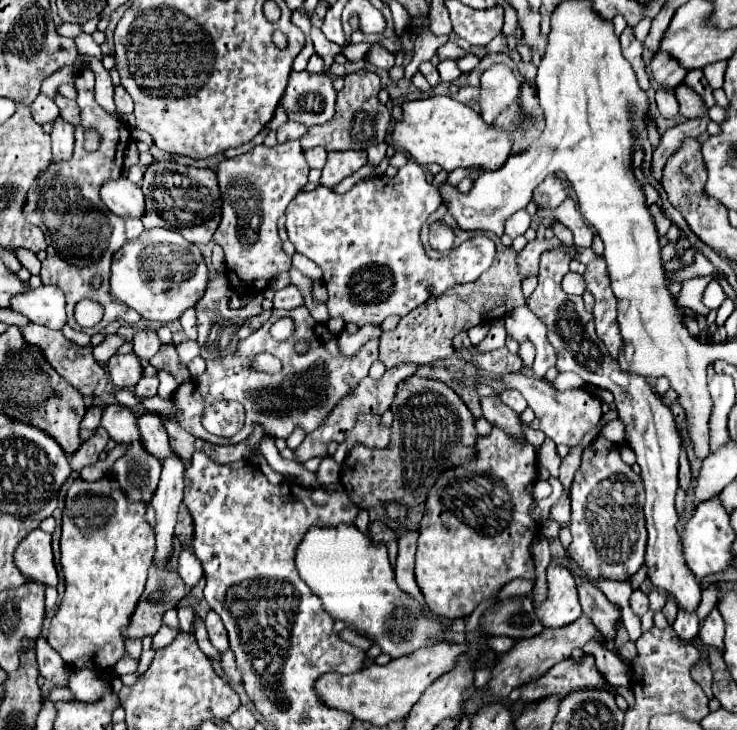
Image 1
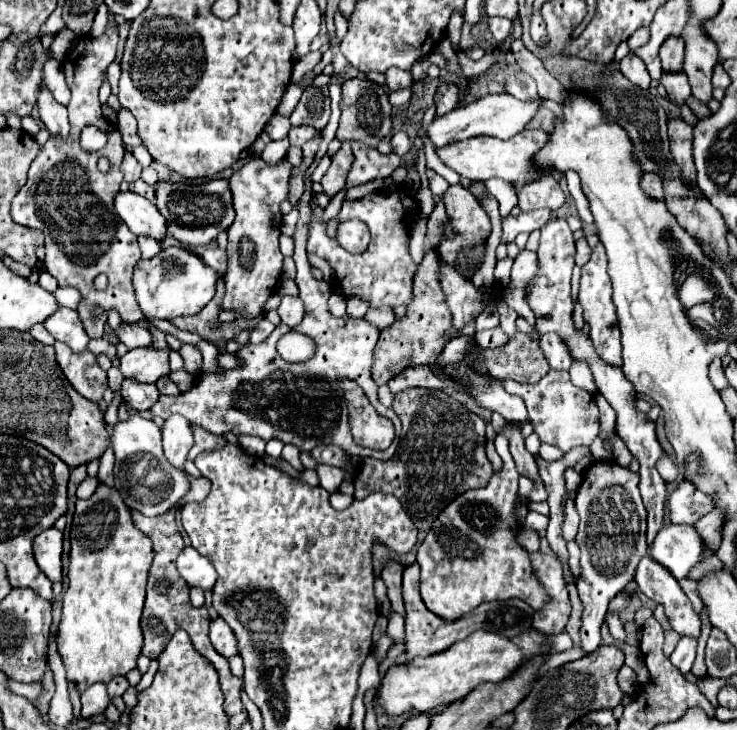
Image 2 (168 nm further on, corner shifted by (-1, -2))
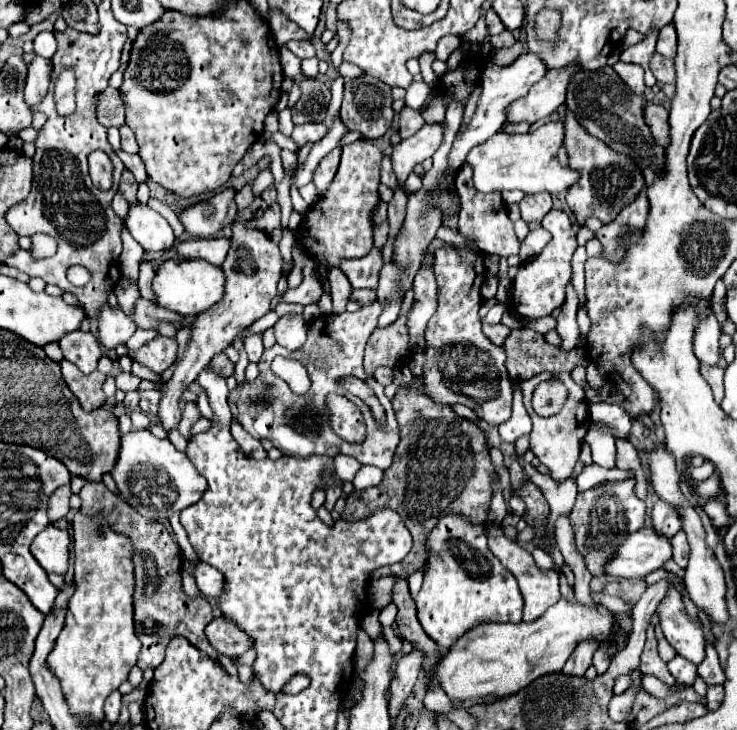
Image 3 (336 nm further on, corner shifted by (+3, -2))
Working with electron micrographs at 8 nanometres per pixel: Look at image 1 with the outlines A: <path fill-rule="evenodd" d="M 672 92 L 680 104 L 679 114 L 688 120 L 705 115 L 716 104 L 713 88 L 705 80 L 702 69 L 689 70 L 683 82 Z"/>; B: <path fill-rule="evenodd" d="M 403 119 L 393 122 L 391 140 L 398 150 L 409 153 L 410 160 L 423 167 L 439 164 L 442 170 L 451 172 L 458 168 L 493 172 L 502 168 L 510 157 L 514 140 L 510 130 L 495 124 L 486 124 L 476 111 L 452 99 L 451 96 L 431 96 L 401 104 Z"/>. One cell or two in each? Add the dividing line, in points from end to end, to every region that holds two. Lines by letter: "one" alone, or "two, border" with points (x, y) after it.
A: two, border (683, 80), (701, 98), (704, 106), (708, 109)
B: one

